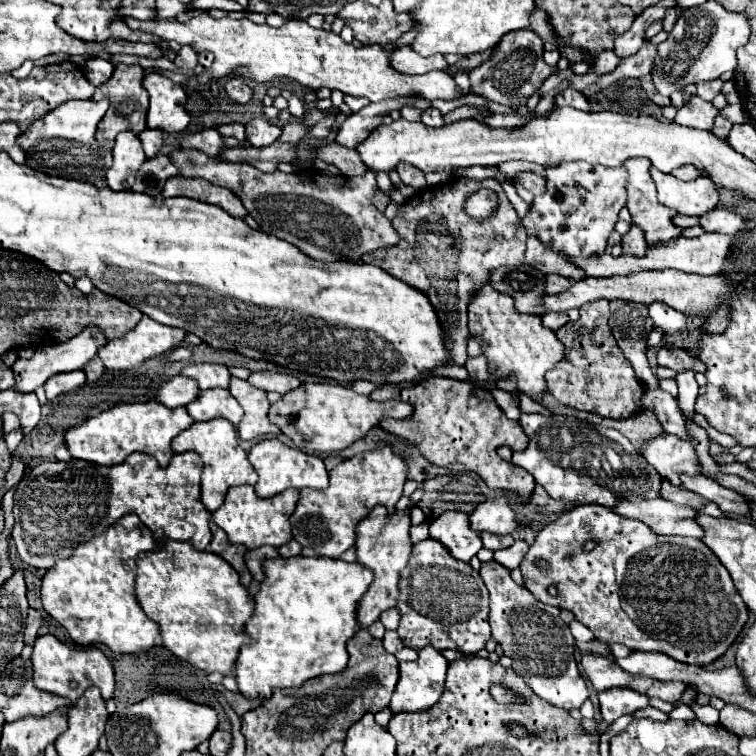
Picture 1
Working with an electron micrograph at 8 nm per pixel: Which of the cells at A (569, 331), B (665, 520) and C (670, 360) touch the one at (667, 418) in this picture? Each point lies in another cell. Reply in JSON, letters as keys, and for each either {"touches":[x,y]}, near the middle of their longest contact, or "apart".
{"A":{"touches":[641,399]},"B":"apart","C":"apart"}

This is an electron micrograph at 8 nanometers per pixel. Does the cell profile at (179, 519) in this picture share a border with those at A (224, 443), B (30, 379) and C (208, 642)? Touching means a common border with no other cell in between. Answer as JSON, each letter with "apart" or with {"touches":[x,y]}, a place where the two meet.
{"A":{"touches":[201,475]},"B":"apart","C":{"touches":[183,541]}}

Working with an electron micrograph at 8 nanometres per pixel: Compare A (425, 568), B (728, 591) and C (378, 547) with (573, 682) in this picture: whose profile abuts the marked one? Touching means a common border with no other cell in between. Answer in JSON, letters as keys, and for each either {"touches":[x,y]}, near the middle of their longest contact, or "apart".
{"A":{"touches":[488,602]},"B":{"touches":[540,600]},"C":"apart"}

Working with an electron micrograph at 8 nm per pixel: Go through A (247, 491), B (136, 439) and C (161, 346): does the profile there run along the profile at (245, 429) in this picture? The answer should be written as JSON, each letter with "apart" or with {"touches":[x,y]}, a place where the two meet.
{"A":"apart","B":"apart","C":"apart"}

